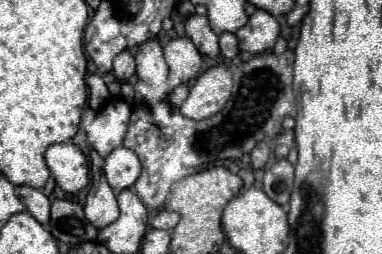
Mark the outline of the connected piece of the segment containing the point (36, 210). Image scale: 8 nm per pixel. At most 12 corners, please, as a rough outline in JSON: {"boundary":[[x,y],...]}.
{"boundary":[[20,186],[18,196],[40,222],[50,220],[51,202],[32,186]]}

